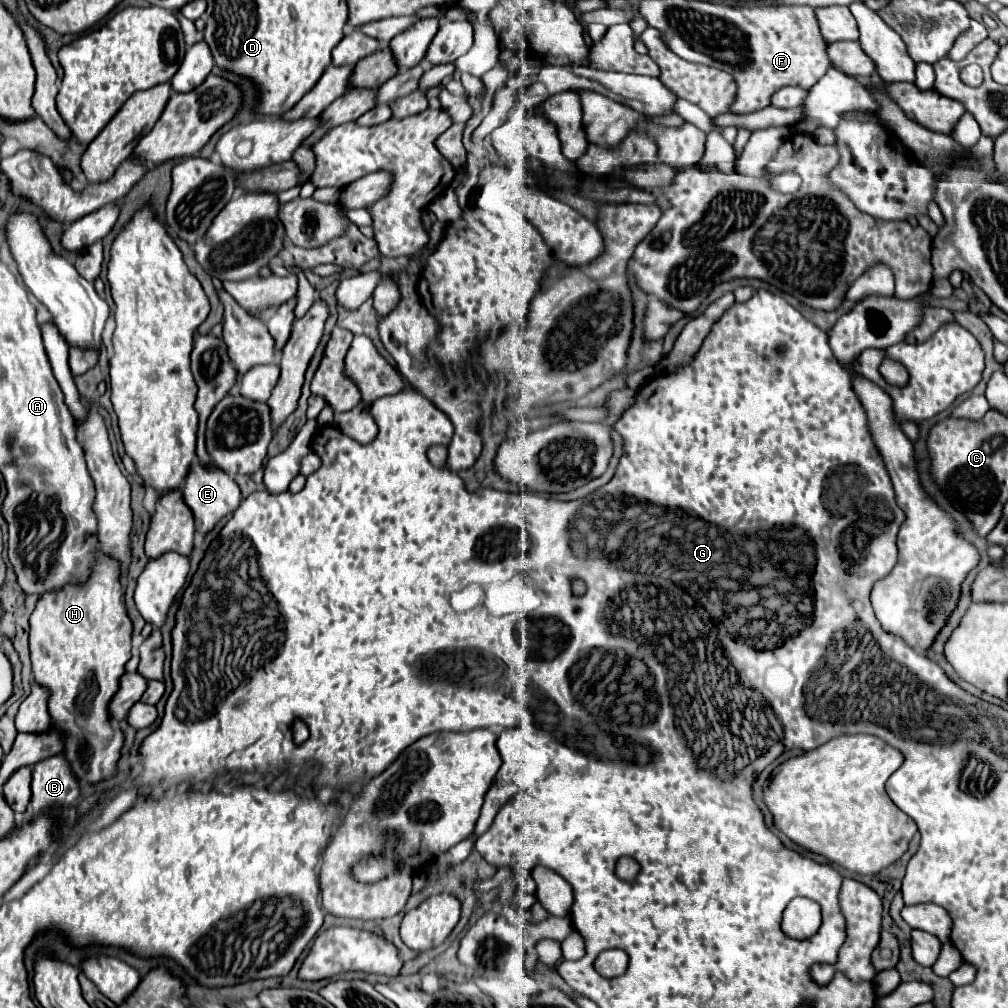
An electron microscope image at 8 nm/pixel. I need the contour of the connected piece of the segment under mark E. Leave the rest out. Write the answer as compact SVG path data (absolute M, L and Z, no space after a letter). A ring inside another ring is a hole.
M199 462L193 464L193 470L189 472L189 476L185 479L185 487L183 488L183 499L185 504L189 506L189 510L193 512L195 516L195 522L197 522L197 532L201 536L207 536L215 526L217 522L235 512L235 508L239 506L241 502L241 490L239 486L225 474L219 468L213 468L213 470L207 470L203 468Z

